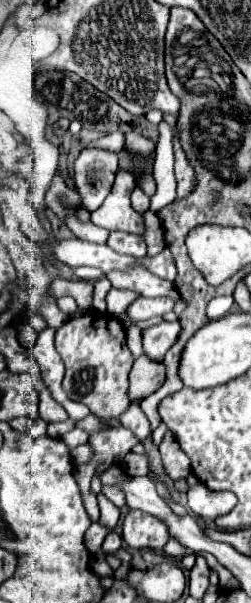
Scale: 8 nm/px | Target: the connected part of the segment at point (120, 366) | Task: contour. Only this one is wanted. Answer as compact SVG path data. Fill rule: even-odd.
M97 312L71 318L57 330L55 348L65 362L63 390L71 400L83 402L103 420L119 418L121 412L129 408L129 372L133 366L133 354L127 346L125 326L117 318Z

